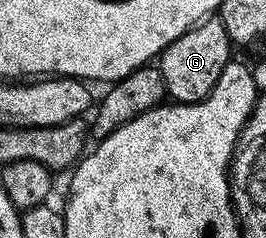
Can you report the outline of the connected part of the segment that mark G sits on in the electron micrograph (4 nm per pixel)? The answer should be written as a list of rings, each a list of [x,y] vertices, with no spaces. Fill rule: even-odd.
[[[219,17],[202,19],[183,37],[171,41],[159,56],[159,66],[163,73],[166,96],[174,103],[198,103],[213,92],[219,81],[219,73],[231,61],[231,53],[235,48],[227,37],[227,29],[223,29],[223,21]]]

